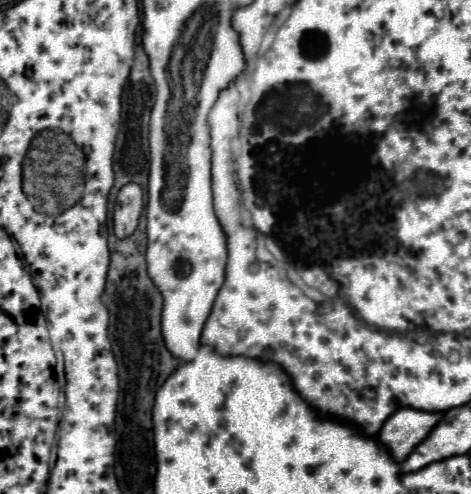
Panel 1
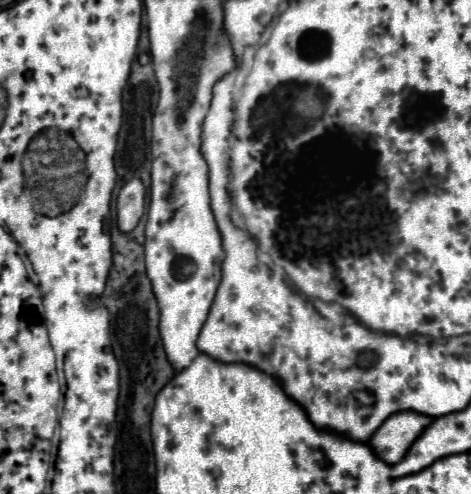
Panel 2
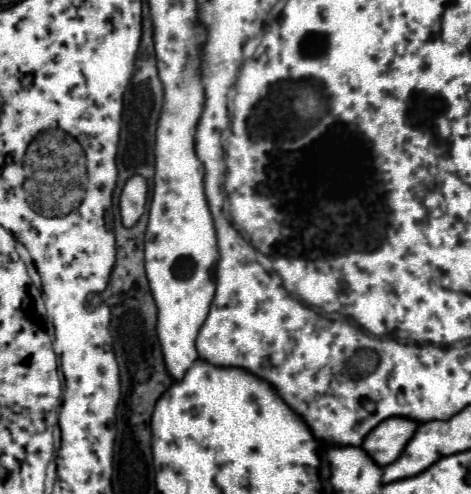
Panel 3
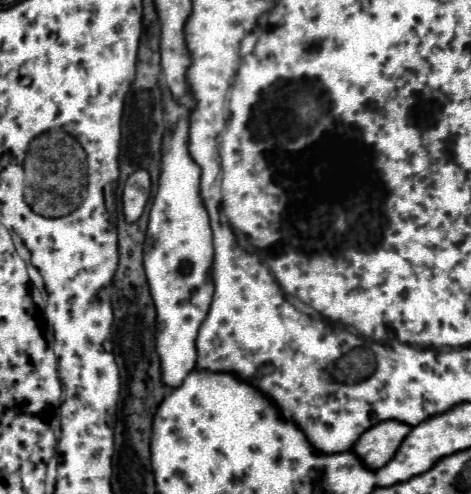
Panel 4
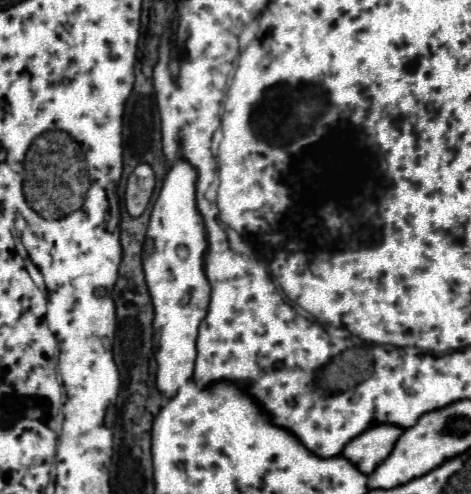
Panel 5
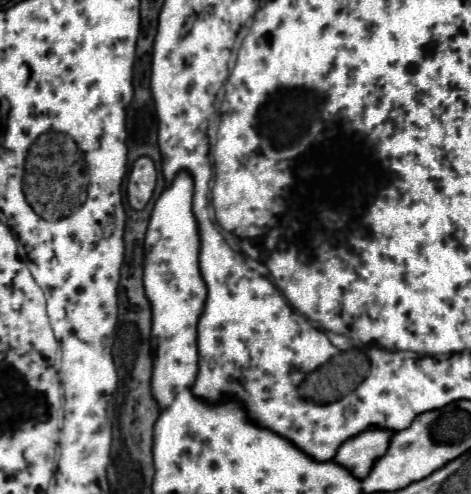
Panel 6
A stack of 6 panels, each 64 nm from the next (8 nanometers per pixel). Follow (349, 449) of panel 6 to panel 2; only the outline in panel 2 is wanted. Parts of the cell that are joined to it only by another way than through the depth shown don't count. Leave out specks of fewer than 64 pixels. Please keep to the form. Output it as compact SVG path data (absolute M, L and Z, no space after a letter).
M412 410L392 414L368 440L374 452L388 464L398 464L434 418Z

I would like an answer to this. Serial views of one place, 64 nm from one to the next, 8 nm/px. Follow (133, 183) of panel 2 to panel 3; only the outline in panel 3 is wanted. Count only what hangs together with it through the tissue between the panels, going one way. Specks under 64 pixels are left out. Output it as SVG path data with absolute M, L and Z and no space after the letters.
M132 176L120 194L120 218L124 228L132 228L146 208L148 186L142 176Z

